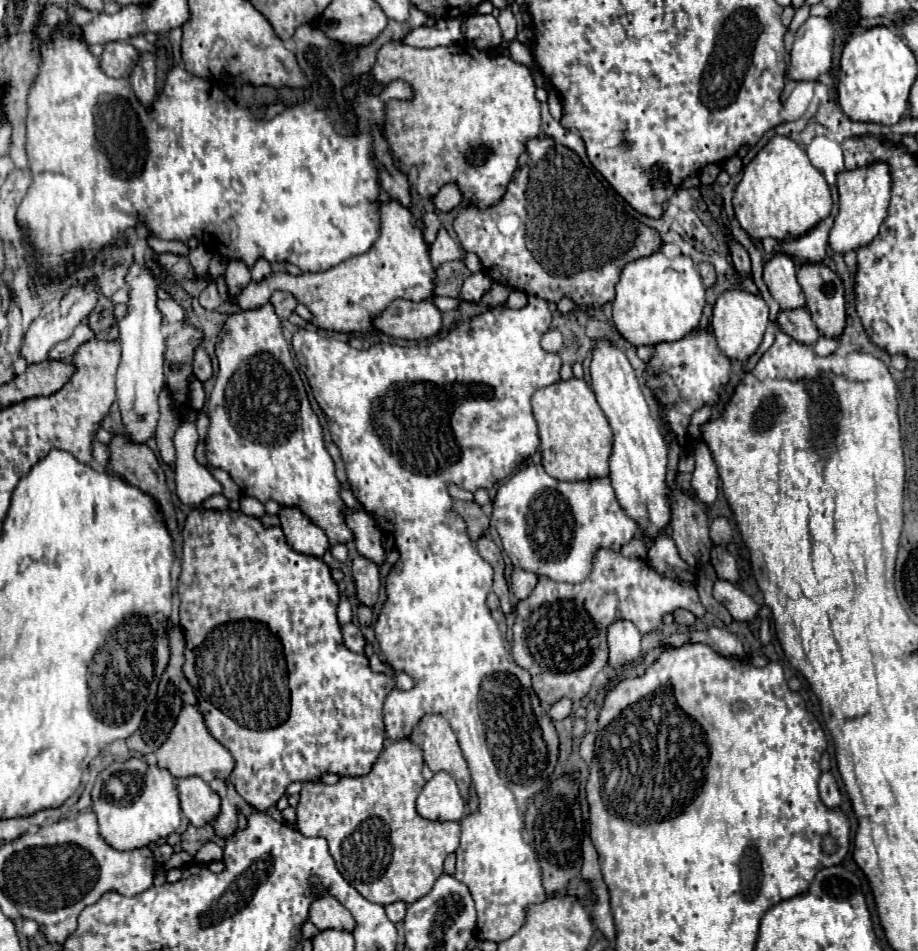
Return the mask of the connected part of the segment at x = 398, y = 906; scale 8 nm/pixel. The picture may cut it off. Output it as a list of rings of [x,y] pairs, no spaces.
[[[392,902],[386,906],[386,914],[392,922],[402,922],[406,914],[406,904],[404,902]]]

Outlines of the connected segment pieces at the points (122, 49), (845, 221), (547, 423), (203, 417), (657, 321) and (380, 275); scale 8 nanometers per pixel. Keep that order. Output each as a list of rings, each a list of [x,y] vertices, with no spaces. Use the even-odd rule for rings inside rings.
[[[116,40],[104,46],[104,52],[100,56],[100,68],[108,76],[122,78],[130,74],[136,60],[138,60],[138,50],[124,40]]]
[[[872,162],[864,168],[856,170],[844,170],[838,176],[838,192],[840,192],[840,208],[838,216],[834,220],[834,226],[830,230],[830,246],[834,252],[848,252],[856,250],[860,246],[866,246],[872,242],[872,238],[878,234],[880,224],[886,218],[890,196],[892,196],[892,170],[888,162]]]
[[[584,378],[560,380],[536,390],[532,396],[532,410],[538,422],[542,466],[550,476],[572,482],[608,476],[612,428]]]
[[[203,410],[198,411],[195,424],[198,430],[199,442],[203,442],[205,440],[209,423],[209,418],[206,413]]]
[[[654,252],[650,256],[638,258],[630,262],[620,276],[620,282],[616,284],[616,298],[612,300],[612,320],[616,330],[634,346],[654,346],[660,342],[676,342],[684,338],[688,332],[692,332],[700,318],[706,304],[706,290],[702,284],[702,278],[698,274],[696,264],[688,256],[676,256],[666,258],[662,252]]]
[[[396,200],[380,204],[380,236],[366,254],[352,256],[334,268],[316,274],[292,276],[288,272],[274,272],[260,284],[250,282],[238,296],[238,306],[242,310],[260,308],[266,304],[274,290],[284,290],[294,294],[314,316],[312,324],[334,332],[374,332],[372,320],[398,298],[422,302],[434,294],[436,270],[430,262],[424,236],[416,226],[414,216],[408,208],[400,206]]]

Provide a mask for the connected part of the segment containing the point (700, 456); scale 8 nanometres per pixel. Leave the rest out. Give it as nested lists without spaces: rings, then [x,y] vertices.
[[[704,442],[696,444],[696,470],[692,474],[692,488],[696,490],[698,498],[704,504],[712,504],[716,500],[716,488],[718,488],[718,470],[714,464],[714,458]]]

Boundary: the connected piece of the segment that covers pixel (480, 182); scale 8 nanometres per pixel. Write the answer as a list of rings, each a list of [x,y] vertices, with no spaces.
[[[388,42],[384,44],[380,50],[378,50],[378,56],[376,56],[376,64],[374,68],[370,70],[370,76],[372,76],[372,84],[370,84],[370,90],[372,92],[380,92],[380,84],[386,84],[390,80],[406,80],[412,84],[414,88],[414,98],[408,101],[391,100],[388,102],[388,108],[386,108],[386,126],[384,126],[384,138],[388,140],[390,144],[390,152],[394,156],[394,162],[398,166],[398,170],[402,174],[406,174],[406,178],[410,180],[410,184],[416,186],[418,194],[422,198],[430,198],[434,194],[438,194],[438,190],[446,184],[446,182],[458,182],[458,188],[462,192],[462,196],[466,196],[470,202],[474,202],[478,208],[488,208],[490,204],[498,202],[504,192],[506,192],[506,186],[508,182],[512,180],[512,174],[518,166],[518,156],[520,152],[524,150],[524,144],[526,144],[526,138],[530,136],[538,136],[540,134],[540,102],[536,100],[534,96],[534,80],[532,80],[532,74],[526,66],[510,60],[506,54],[498,54],[498,56],[490,56],[488,52],[480,52],[476,48],[458,48],[458,46],[438,46],[438,48],[412,48],[412,46],[404,46],[400,42]]]

